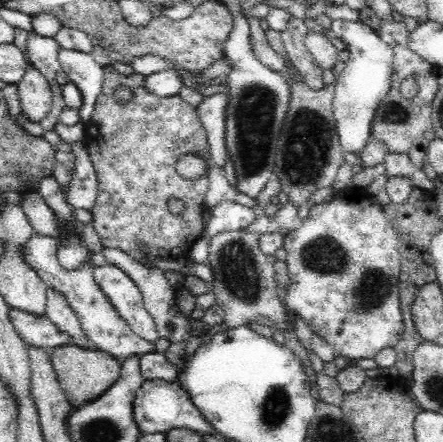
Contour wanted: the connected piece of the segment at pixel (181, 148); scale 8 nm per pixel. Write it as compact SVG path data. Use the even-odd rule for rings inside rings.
M113 65L104 66L104 80L98 95L92 118L85 125L83 147L88 150L90 160L97 172L98 196L91 208L93 227L101 238L102 245L109 250L120 250L132 256L145 268L156 268L162 260L174 260L186 257L194 242L203 232L202 214L205 211L204 198L209 187L208 172L196 178L180 176L175 167L181 156L192 154L204 157L206 165L211 160L210 143L207 132L196 114L196 109L179 94L160 97L144 87L144 75L119 74ZM118 84L125 84L133 92L135 99L122 105L114 99L112 92ZM178 199L184 203L184 210L174 214L168 208L168 201Z

